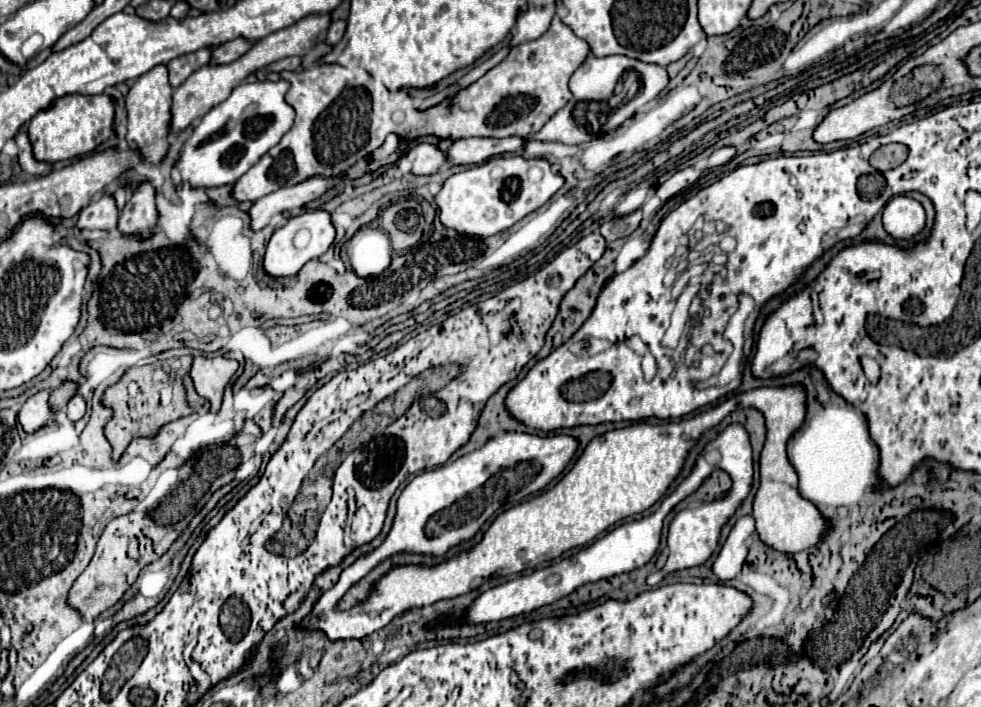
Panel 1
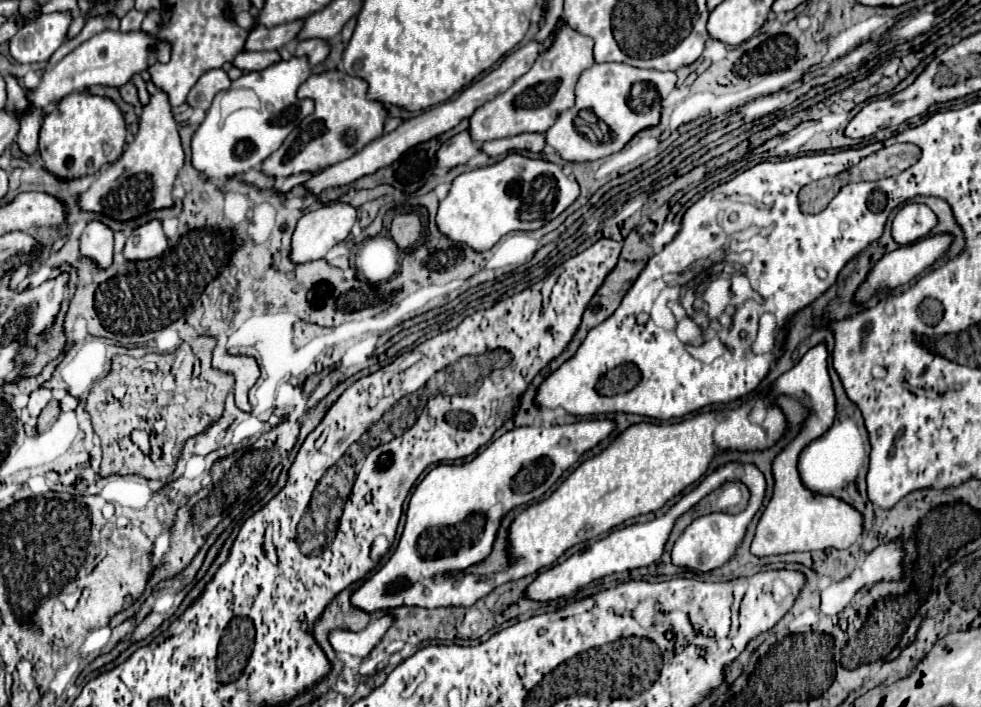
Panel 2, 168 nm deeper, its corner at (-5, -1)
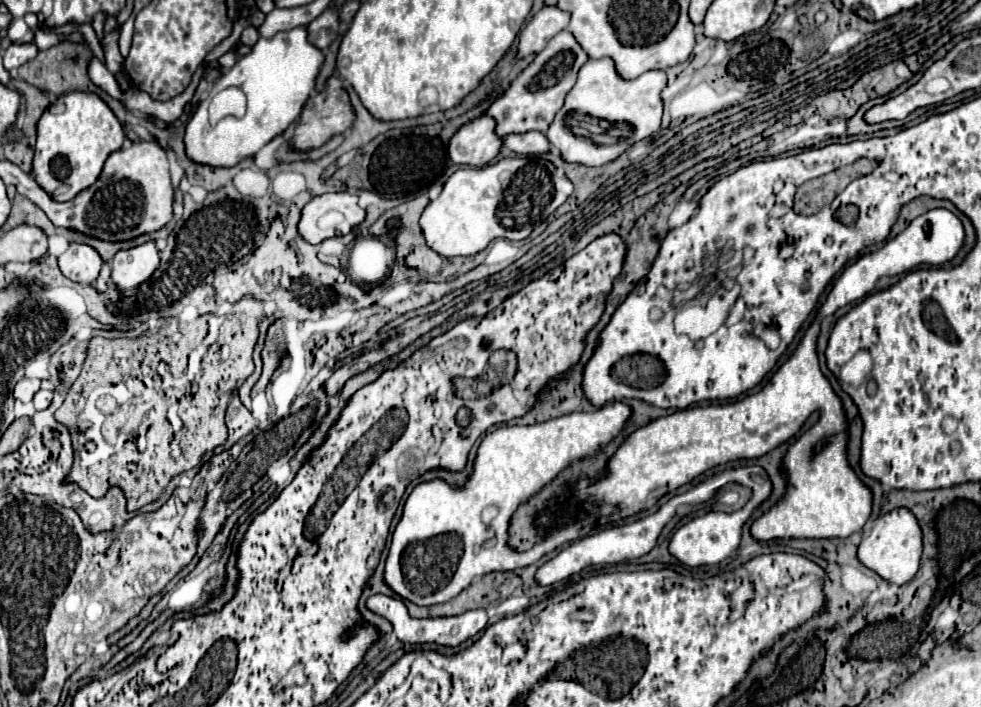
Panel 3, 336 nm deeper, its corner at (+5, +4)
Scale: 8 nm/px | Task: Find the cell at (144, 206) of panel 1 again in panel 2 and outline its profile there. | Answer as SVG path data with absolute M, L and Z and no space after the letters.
M152 218L146 224L132 230L124 246L126 260L146 260L160 256L166 250L166 236L160 220Z

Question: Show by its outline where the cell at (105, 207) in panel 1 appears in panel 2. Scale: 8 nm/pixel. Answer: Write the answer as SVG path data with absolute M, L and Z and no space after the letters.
M92 220L80 238L80 252L96 262L98 268L108 268L112 264L114 250L114 232L108 224Z

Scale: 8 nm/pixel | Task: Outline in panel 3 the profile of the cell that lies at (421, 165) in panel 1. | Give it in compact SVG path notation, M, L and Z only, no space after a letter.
M484 115L464 125L450 139L450 159L472 167L488 165L502 149L502 137L494 133L494 119Z

